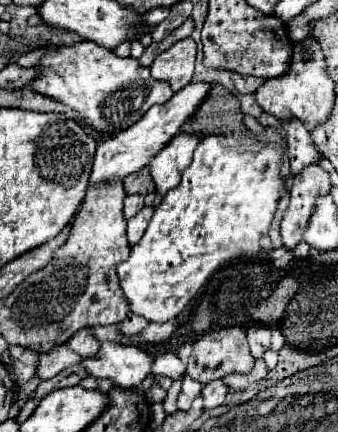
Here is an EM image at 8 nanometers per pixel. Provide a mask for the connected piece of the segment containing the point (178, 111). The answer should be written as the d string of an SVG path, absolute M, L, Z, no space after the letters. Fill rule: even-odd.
M190 82L188 86L184 86L184 90L176 92L170 102L152 106L136 124L132 124L132 128L116 134L114 138L102 140L98 144L98 150L94 156L90 186L106 182L106 180L124 178L132 172L142 170L152 160L152 156L156 156L172 140L172 136L176 136L180 132L182 124L188 122L196 114L196 110L202 106L202 102L206 100L206 96L210 92L210 86L212 84L208 84L208 82Z

